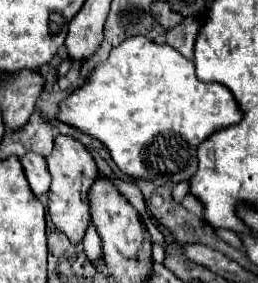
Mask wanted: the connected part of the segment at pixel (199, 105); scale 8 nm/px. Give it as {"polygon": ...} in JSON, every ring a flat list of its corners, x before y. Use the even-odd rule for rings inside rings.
{"polygon":[[127,38,123,46,111,50,105,62,95,66,81,88,59,102,57,120,99,140,123,174,163,186,169,182,189,182,197,172,197,146,207,140,211,132,239,122,241,110,229,88,215,82,201,82,195,76,195,64,169,44,155,44,147,38]]}

